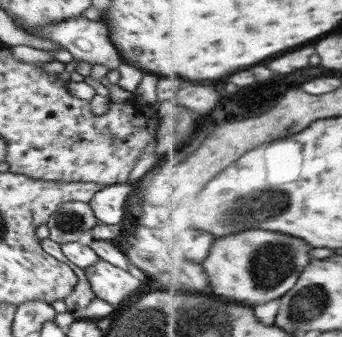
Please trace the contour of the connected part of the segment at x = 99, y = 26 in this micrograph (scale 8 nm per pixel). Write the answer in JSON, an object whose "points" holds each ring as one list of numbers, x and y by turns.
{"points":[[74,17,56,25,48,25,44,29,36,29,34,36,59,43,76,60,92,65,102,64,109,70,118,69,121,59,116,47,108,39,108,27,104,21]]}

